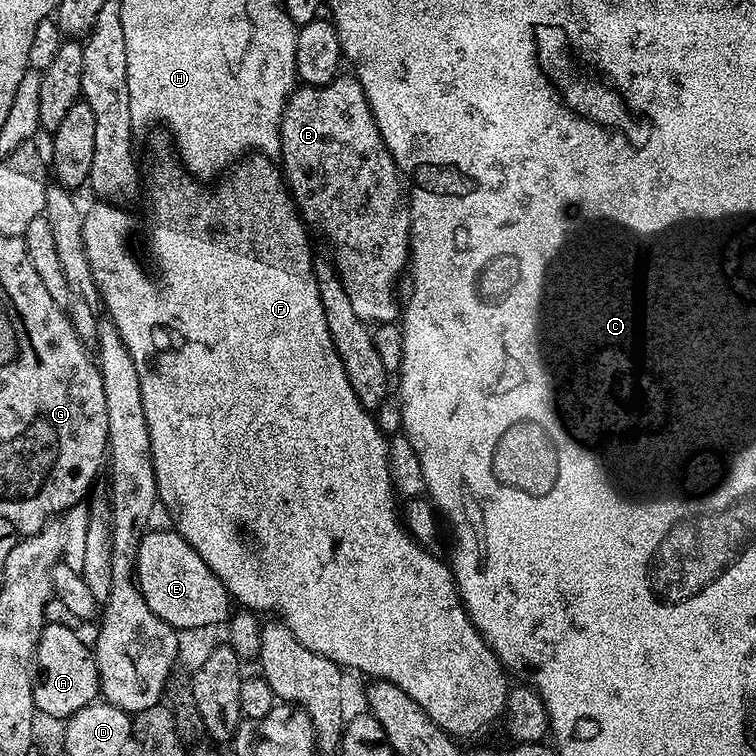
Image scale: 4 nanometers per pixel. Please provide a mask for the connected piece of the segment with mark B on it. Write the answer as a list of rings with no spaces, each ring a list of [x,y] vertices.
[[[341,74],[328,84],[323,84],[317,88],[311,86],[300,86],[289,96],[282,122],[280,123],[280,154],[279,167],[282,169],[288,191],[291,192],[301,216],[304,217],[305,225],[317,228],[322,235],[328,239],[328,244],[332,247],[330,259],[336,265],[336,272],[342,278],[342,284],[346,286],[346,294],[350,297],[350,303],[354,305],[354,314],[366,322],[373,325],[393,323],[401,315],[402,308],[396,305],[396,283],[400,280],[400,275],[405,275],[410,264],[410,245],[412,243],[412,217],[410,215],[410,204],[406,199],[406,188],[400,185],[402,173],[400,167],[394,162],[382,134],[378,130],[378,122],[374,122],[374,114],[370,110],[370,102],[366,102],[366,94],[362,86],[356,81],[355,75]]]

